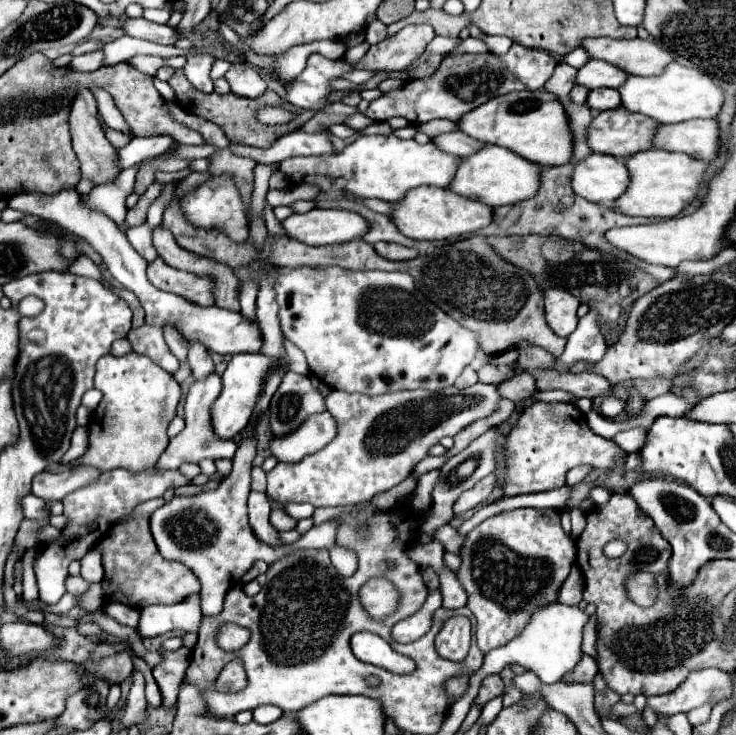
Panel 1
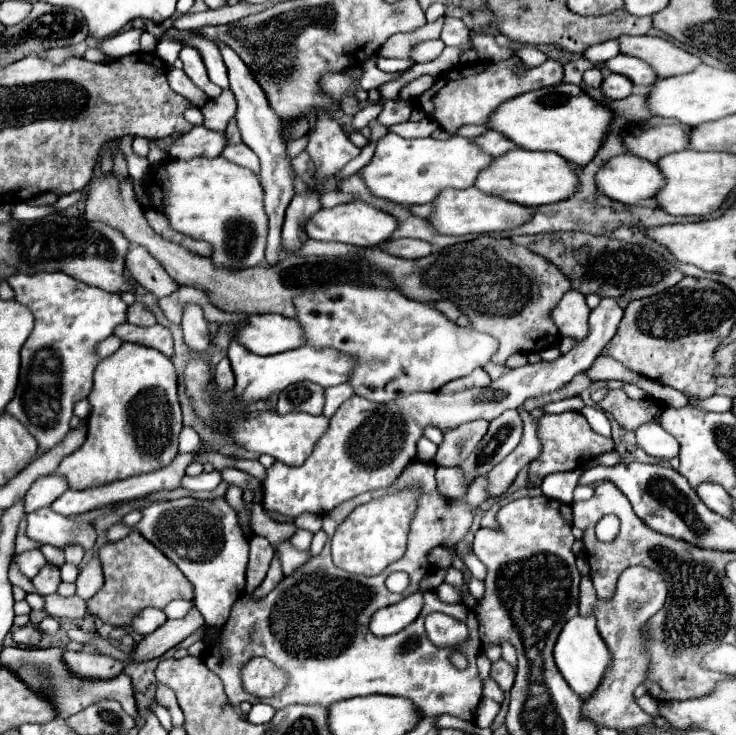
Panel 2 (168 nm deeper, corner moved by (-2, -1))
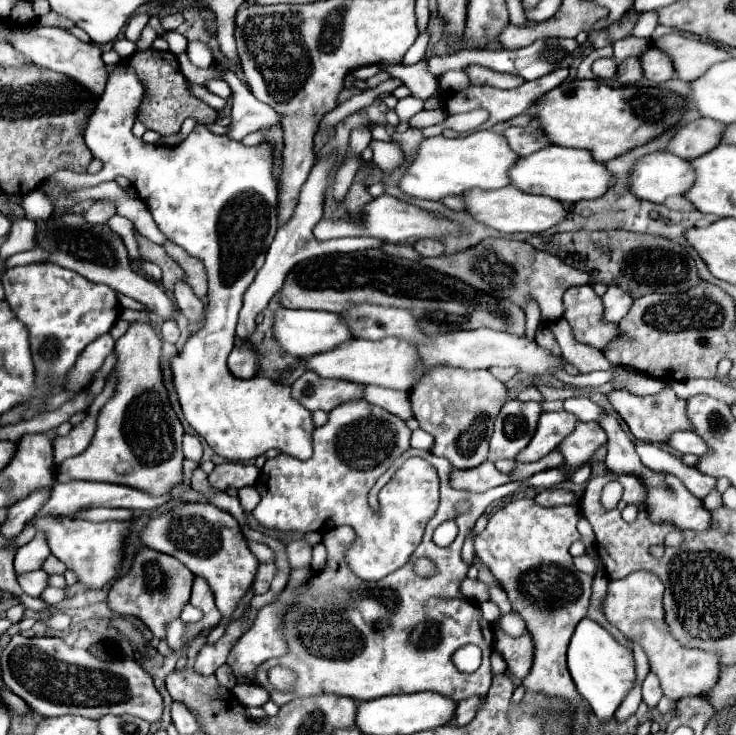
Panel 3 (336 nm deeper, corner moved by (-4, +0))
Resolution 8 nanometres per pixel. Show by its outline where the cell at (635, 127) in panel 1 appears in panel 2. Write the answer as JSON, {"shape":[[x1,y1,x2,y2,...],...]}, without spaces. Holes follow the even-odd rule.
{"shape":[[656,116,648,122,648,126,640,126,628,134,624,144,628,152,650,162,658,162,666,154,690,148,690,130,690,126,680,124,678,120]]}

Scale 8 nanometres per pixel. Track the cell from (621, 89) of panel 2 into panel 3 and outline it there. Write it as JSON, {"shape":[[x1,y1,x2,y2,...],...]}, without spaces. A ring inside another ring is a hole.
{"shape":[[630,57,630,59,624,59,622,63,618,63,616,77,618,77,618,81,622,85,636,85,636,83,640,83,640,79,644,75,642,75,642,67,640,67,638,57]]}

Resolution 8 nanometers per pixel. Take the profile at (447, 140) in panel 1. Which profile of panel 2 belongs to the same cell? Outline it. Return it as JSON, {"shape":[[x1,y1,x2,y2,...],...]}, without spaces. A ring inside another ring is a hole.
{"shape":[[488,130,486,134,482,134,482,136,478,136,476,138,476,144,484,150,484,152,488,152,490,156,502,156,504,152,510,152,510,150,514,150,514,148,518,148,512,140,508,140,502,132,496,132,496,130]]}

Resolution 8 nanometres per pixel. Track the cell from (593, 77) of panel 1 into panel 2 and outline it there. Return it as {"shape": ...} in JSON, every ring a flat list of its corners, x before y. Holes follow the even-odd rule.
{"shape":[[618,54,616,58,608,60,606,68,610,72,620,72,620,74,628,76,634,84,642,84,642,86,652,86,658,80,658,76,650,64,646,64,640,58,626,56,626,54]]}

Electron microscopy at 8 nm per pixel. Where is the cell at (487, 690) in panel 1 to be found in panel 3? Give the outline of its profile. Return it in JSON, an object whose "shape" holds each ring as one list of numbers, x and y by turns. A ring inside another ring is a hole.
{"shape":[[502,631,494,633,496,649,502,653,508,673,516,679,524,679,532,667,532,639,528,633,524,633,518,639,512,639,504,635]]}

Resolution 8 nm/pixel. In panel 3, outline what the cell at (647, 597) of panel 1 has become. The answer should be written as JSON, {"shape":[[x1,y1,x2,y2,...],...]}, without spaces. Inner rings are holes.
{"shape":[[634,571,624,579,610,581,608,593,602,599,602,613,610,625,620,629,620,633,638,643,648,655,650,671,660,679,662,691,668,699,678,701,682,697,700,697,718,679,718,655,700,649,682,647,666,629,664,609,662,609,664,585,652,571]]}

